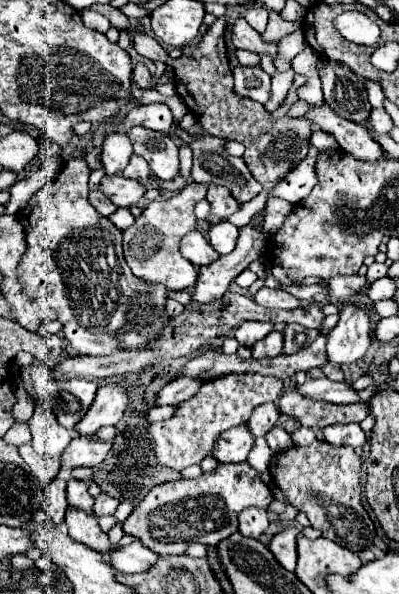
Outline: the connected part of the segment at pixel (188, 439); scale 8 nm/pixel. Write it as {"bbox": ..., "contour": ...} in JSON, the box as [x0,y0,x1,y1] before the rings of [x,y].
{"bbox":[147,374,283,470],"contour":[[[229,374],[213,382],[205,382],[201,390],[181,402],[175,408],[175,414],[169,420],[153,422],[147,432],[155,446],[157,462],[171,470],[183,470],[187,466],[199,464],[205,456],[211,454],[211,444],[217,436],[233,426],[239,426],[249,420],[253,409],[259,404],[275,402],[281,395],[283,381],[272,376],[260,374]]]}

